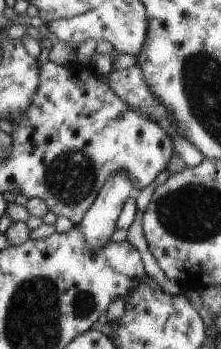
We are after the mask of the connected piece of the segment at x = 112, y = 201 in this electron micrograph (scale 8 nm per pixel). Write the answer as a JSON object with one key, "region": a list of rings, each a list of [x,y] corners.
{"region":[[[123,172],[109,175],[99,190],[96,200],[88,208],[84,218],[76,225],[84,236],[84,243],[95,250],[103,246],[115,230],[115,219],[125,202],[132,197],[132,182]]]}

